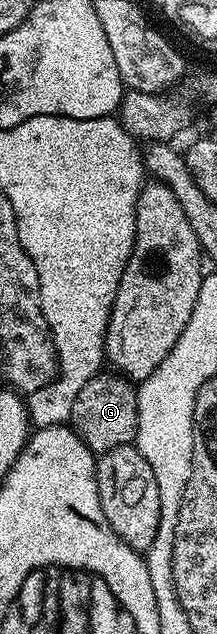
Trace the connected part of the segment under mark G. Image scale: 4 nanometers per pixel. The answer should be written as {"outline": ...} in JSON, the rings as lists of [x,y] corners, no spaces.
{"outline":[[[119,373],[96,375],[79,384],[72,400],[74,429],[93,453],[103,453],[135,444],[140,401],[133,380]]]}

